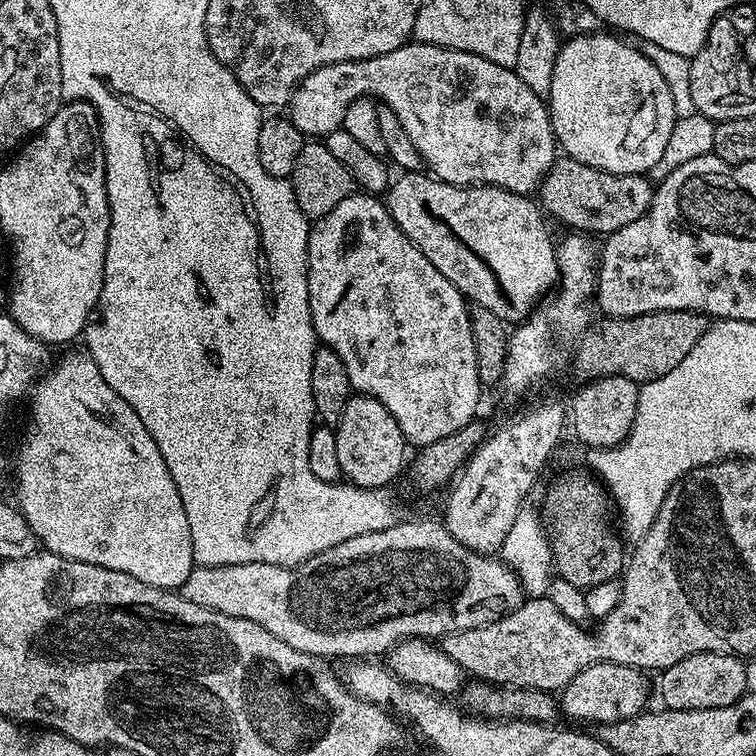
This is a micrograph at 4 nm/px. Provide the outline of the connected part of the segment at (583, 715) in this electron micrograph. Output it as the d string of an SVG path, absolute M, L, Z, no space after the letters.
M591 664L586 666L565 688L558 704L572 720L581 720L584 724L613 724L645 711L648 700L648 684L644 681L645 673L639 668L621 664Z

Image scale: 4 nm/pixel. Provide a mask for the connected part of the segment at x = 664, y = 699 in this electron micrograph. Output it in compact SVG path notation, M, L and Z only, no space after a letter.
M730 652L690 654L690 658L682 658L682 662L674 662L674 666L663 669L659 676L661 705L674 710L710 710L714 706L730 706L730 702L738 702L748 692L745 661Z

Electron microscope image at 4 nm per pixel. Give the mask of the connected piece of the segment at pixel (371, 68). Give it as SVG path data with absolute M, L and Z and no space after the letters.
M409 42L398 46L398 50L390 50L390 54L369 60L347 60L322 66L310 73L307 88L306 132L309 137L323 138L341 127L350 102L375 98L398 114L402 130L410 134L410 142L414 142L427 171L448 184L492 184L496 188L528 196L539 189L545 174L558 158L558 145L552 132L552 117L548 114L547 103L534 94L513 69L478 58L478 54L470 54L466 50Z

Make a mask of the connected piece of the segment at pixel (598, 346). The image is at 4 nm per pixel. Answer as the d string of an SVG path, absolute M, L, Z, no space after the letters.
M686 310L647 312L621 320L600 318L597 324L596 321L589 323L576 343L574 369L584 382L603 376L621 376L642 386L654 378L662 378L662 374L670 374L670 370L694 350L694 342L706 334L709 323L709 317Z

